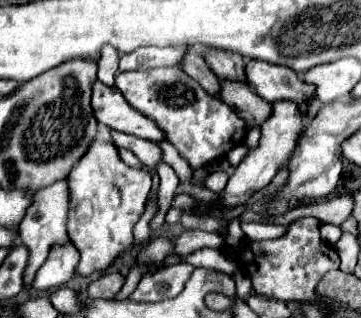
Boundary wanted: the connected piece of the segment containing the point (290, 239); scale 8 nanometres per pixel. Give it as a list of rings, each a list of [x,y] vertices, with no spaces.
[[[301,218],[289,226],[289,232],[277,240],[253,242],[239,254],[239,264],[247,266],[257,294],[283,302],[319,302],[317,284],[329,269],[340,266],[337,252],[319,238],[321,222],[317,218]]]

